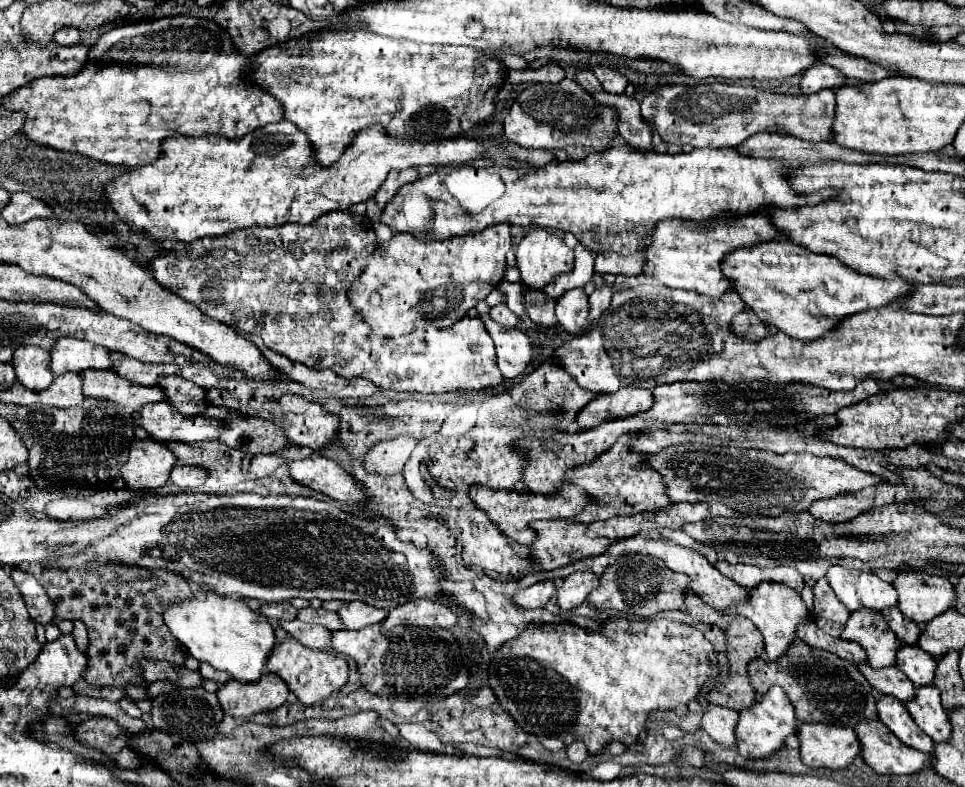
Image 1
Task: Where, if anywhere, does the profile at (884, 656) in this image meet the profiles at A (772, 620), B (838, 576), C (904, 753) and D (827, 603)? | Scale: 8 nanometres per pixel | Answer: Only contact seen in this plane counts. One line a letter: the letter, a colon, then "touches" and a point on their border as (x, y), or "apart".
A: apart
B: touches (868, 608)
C: apart
D: touches (844, 623)

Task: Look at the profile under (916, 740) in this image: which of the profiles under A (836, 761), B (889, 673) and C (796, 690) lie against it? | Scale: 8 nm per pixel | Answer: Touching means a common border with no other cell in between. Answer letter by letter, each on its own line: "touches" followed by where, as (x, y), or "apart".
A: apart
B: touches (892, 696)
C: touches (876, 707)

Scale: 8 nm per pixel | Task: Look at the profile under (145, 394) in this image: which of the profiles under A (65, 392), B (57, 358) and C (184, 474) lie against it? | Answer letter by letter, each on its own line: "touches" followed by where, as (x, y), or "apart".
A: touches (82, 386)
B: touches (96, 369)
C: apart

